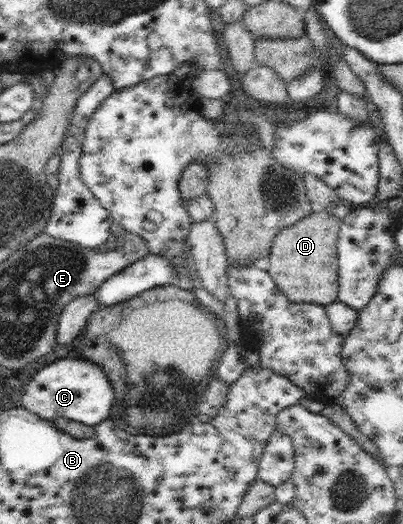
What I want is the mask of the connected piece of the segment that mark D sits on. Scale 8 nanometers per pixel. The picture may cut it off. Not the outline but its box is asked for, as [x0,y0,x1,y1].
[267,209,342,306]

